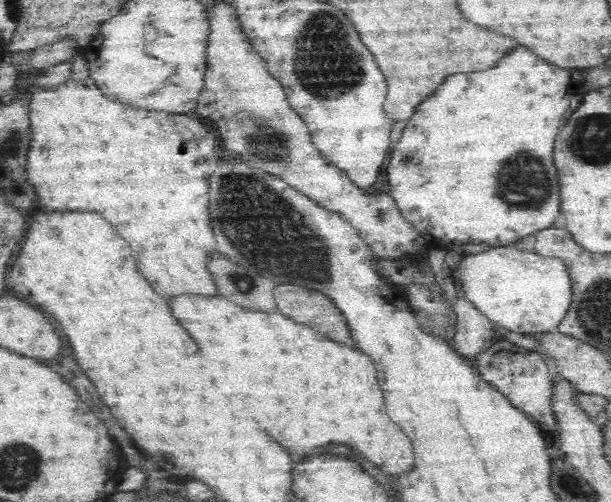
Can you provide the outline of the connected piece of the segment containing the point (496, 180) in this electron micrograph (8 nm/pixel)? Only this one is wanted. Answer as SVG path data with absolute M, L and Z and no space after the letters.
M517 46L513 52L503 56L493 68L481 70L481 72L471 72L471 74L451 74L445 78L445 82L435 90L435 94L417 106L417 114L409 120L403 138L397 142L393 148L391 160L386 171L389 180L388 188L391 188L389 194L395 198L400 213L407 222L419 233L419 240L429 240L451 242L491 242L491 244L514 244L519 238L525 238L529 234L535 234L537 231L549 228L555 223L559 216L559 198L557 198L557 174L553 166L553 140L557 136L559 124L563 114L569 107L569 97L575 86L576 79L573 74L578 74L576 70L565 70L559 66L553 66L545 62L543 58L537 58L533 52L529 52L523 46Z

